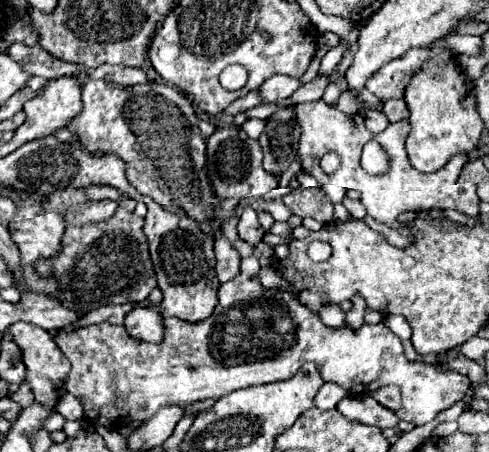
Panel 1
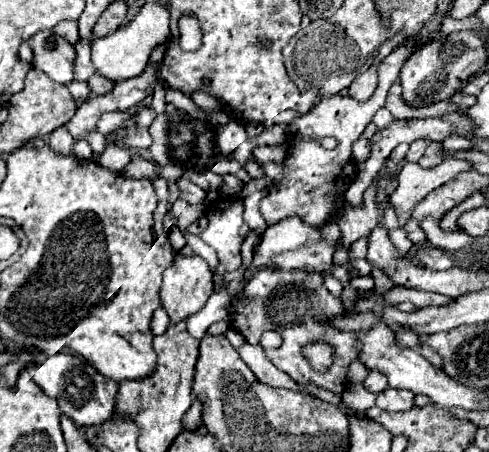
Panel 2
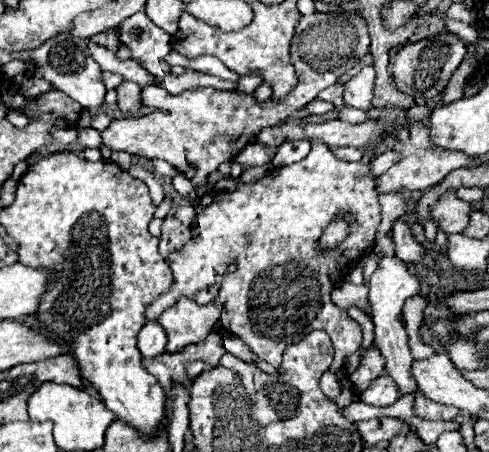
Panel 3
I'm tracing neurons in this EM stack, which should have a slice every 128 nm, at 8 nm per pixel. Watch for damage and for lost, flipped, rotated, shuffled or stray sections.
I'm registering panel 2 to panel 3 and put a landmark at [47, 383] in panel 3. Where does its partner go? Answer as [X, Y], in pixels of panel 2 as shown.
[51, 367]

